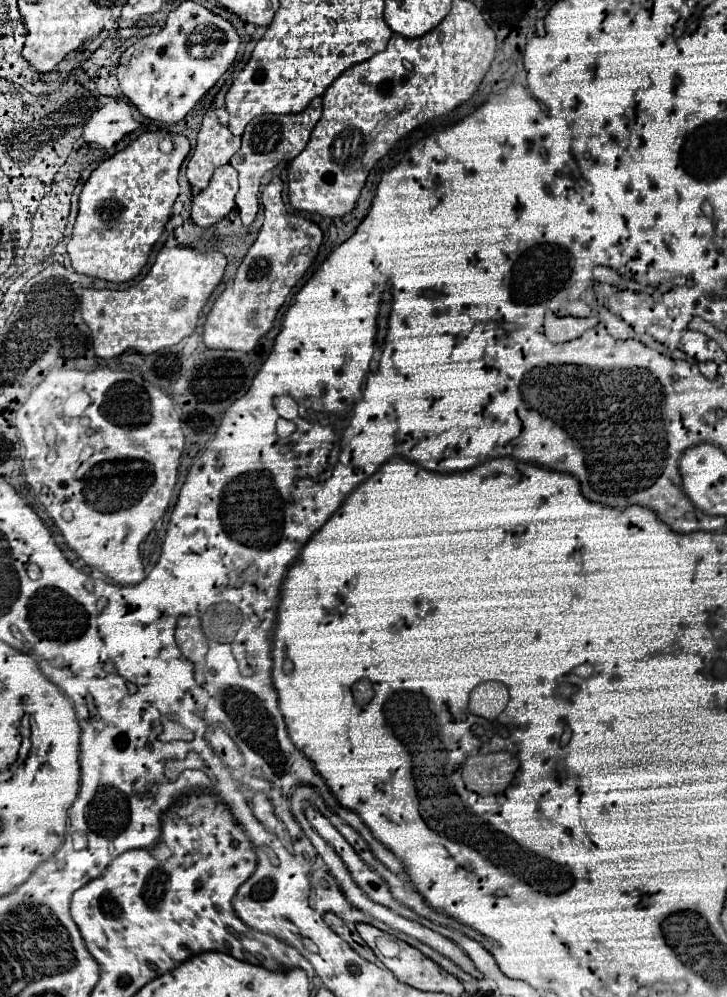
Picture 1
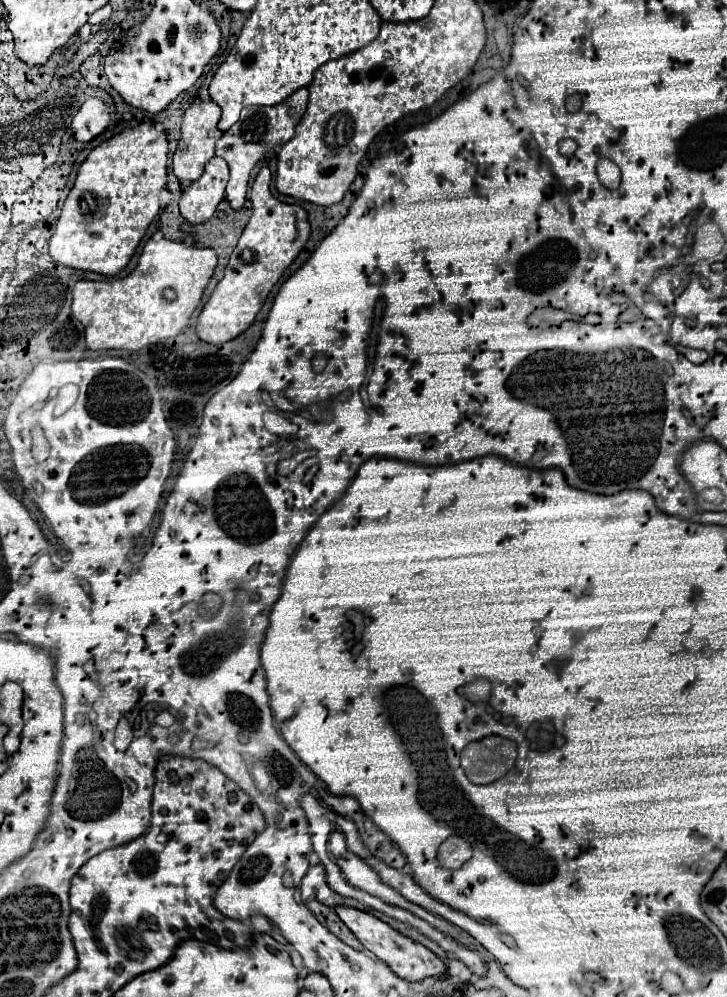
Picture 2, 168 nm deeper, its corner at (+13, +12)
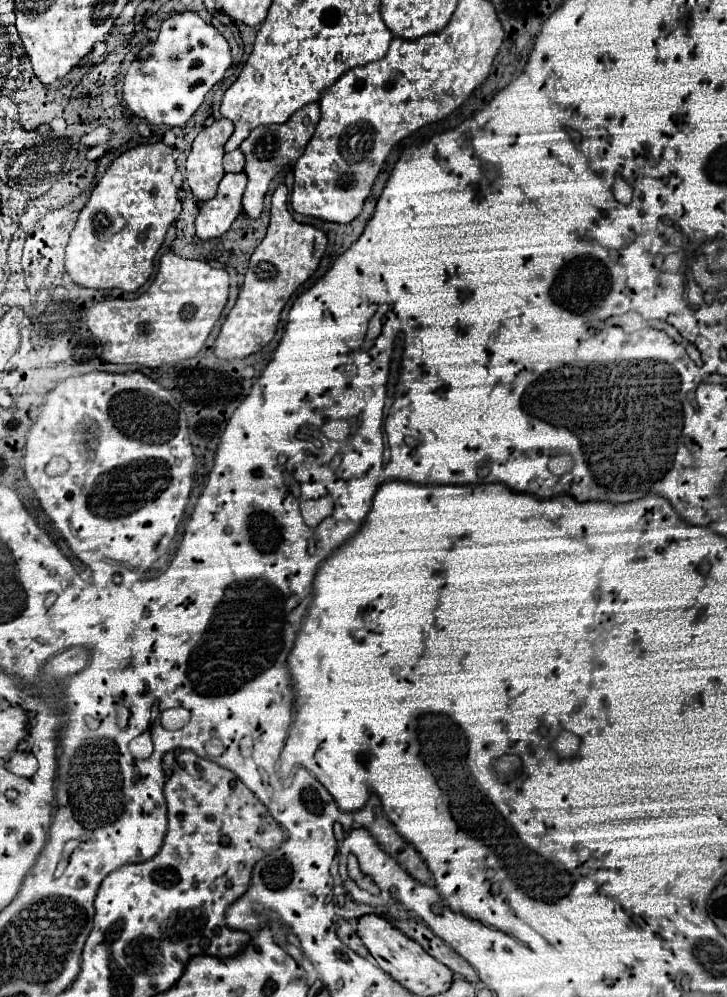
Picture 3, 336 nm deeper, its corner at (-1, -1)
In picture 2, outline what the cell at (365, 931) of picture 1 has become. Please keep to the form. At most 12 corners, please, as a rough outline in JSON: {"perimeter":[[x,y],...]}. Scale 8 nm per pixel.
{"perimeter":[[336,907],[344,925],[398,977],[444,977],[424,945],[356,907]]}

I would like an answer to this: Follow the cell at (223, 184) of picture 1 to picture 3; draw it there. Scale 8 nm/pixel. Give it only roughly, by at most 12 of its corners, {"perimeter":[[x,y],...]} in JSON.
{"perimeter":[[226,174],[200,202],[196,236],[222,236],[242,212],[246,174]]}

